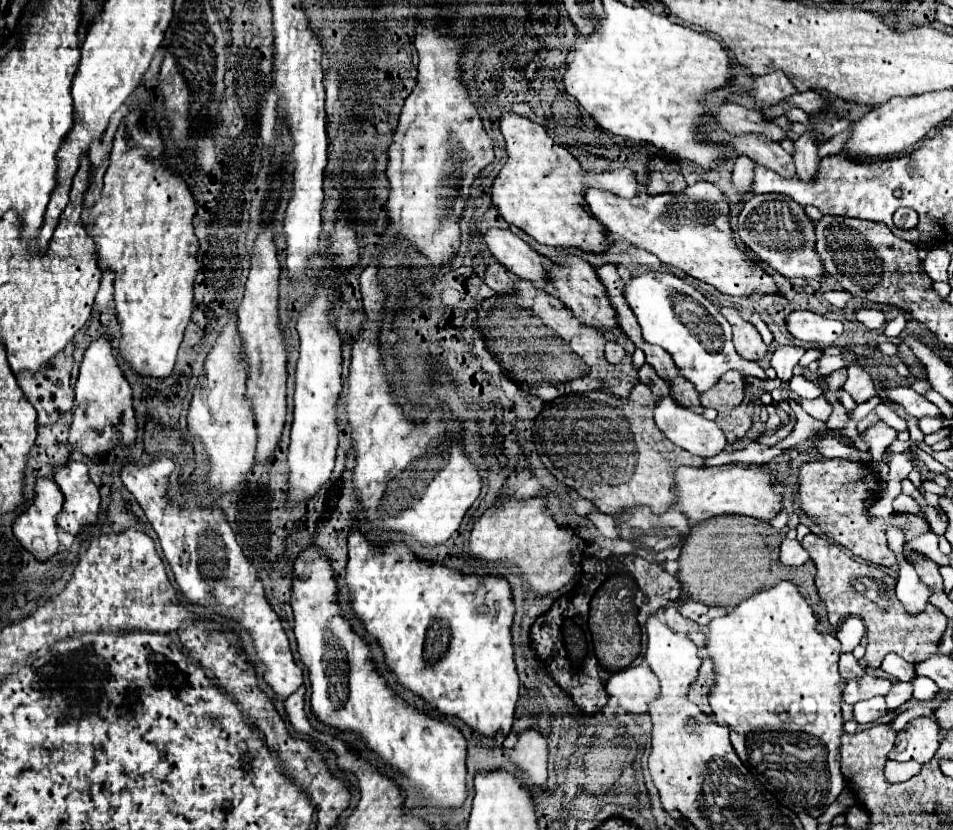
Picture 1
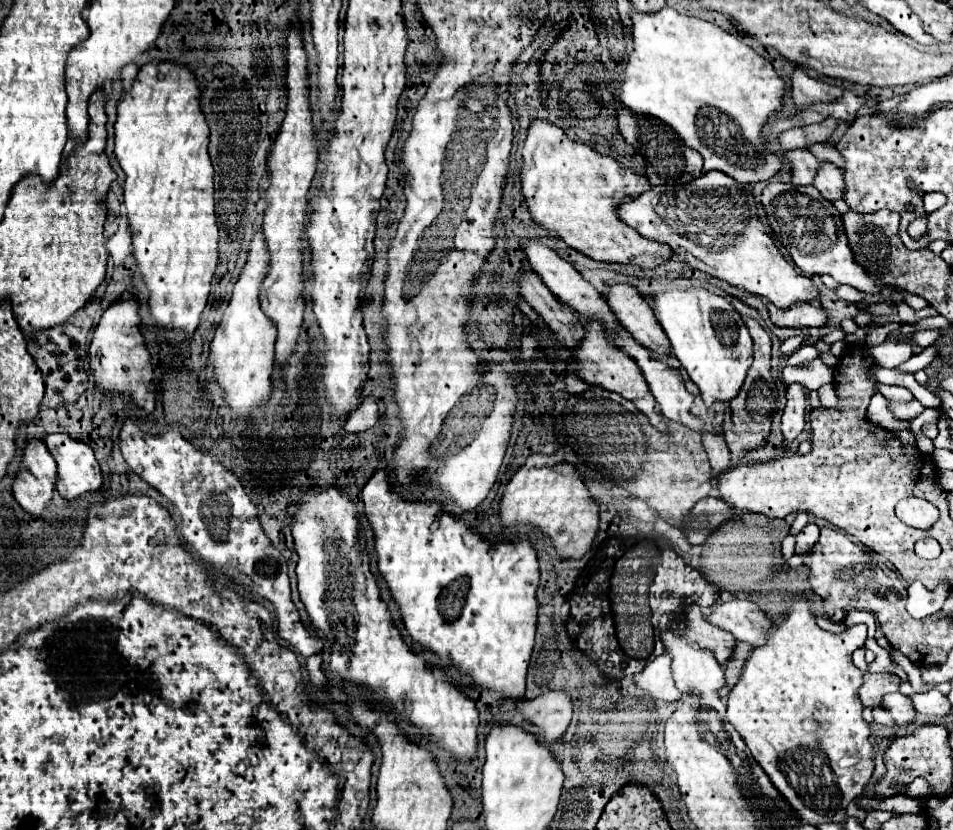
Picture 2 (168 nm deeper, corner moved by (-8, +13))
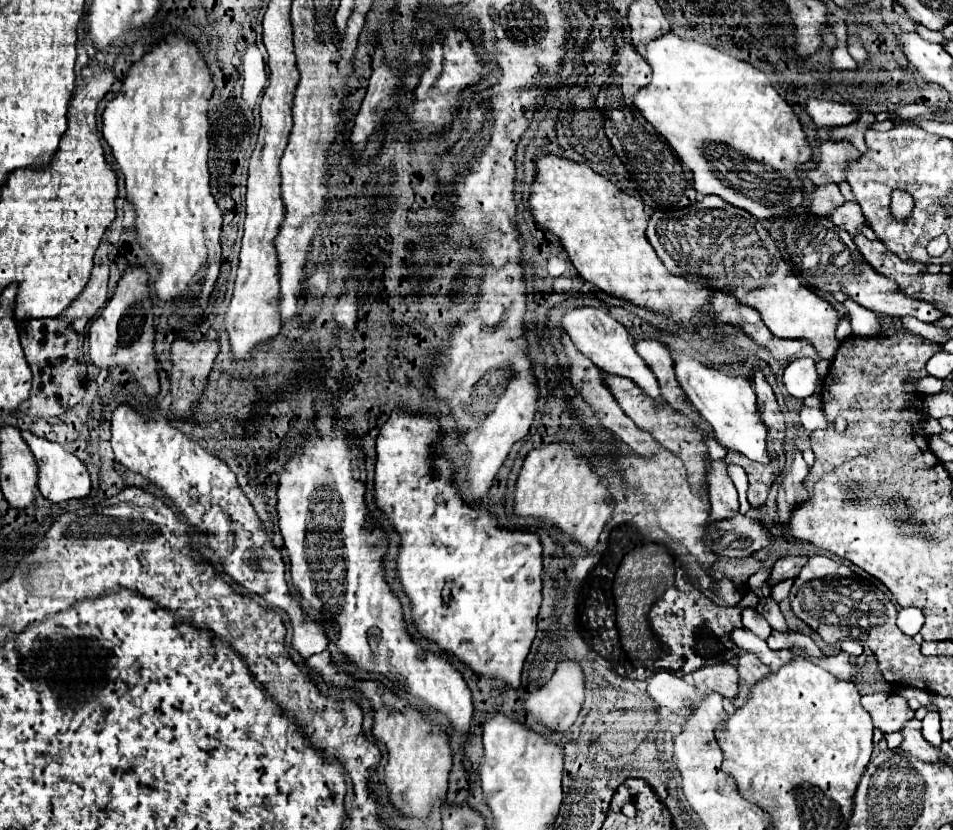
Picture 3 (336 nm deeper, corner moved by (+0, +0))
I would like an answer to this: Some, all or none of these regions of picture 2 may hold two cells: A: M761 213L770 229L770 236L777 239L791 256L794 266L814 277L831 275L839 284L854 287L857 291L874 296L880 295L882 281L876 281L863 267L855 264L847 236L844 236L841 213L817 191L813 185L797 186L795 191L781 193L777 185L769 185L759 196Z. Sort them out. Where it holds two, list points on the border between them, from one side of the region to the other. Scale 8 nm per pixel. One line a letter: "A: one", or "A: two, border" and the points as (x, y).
A: one

